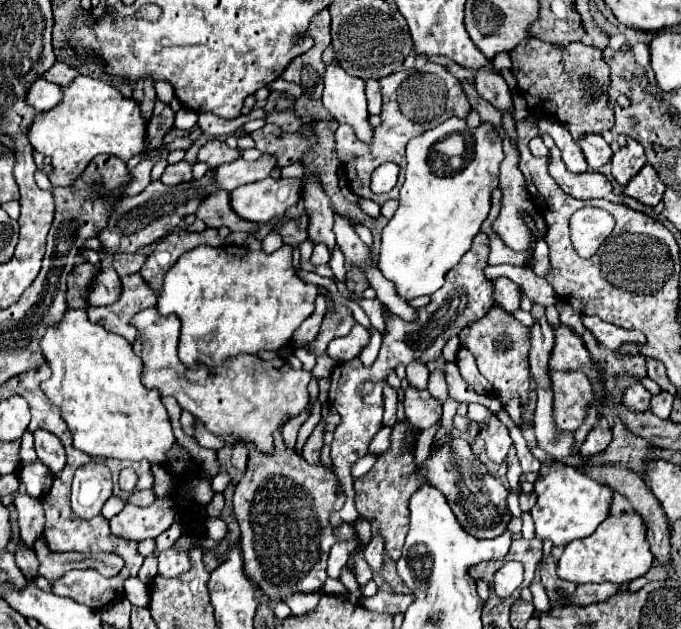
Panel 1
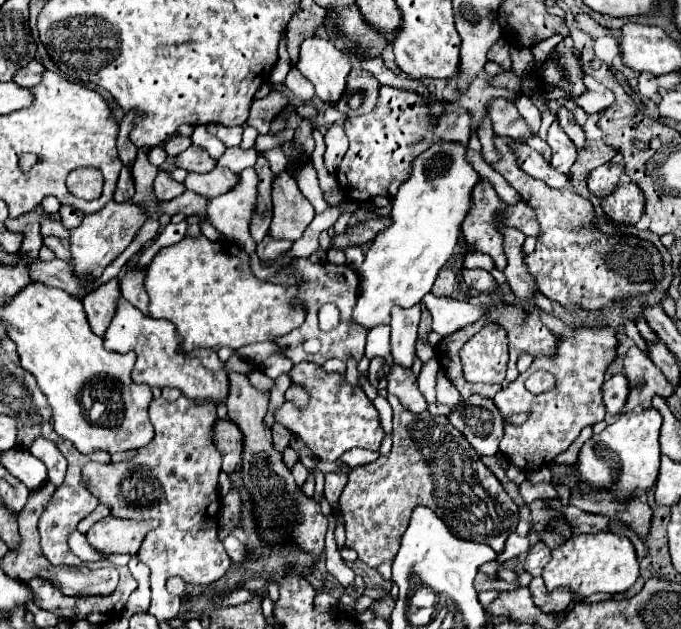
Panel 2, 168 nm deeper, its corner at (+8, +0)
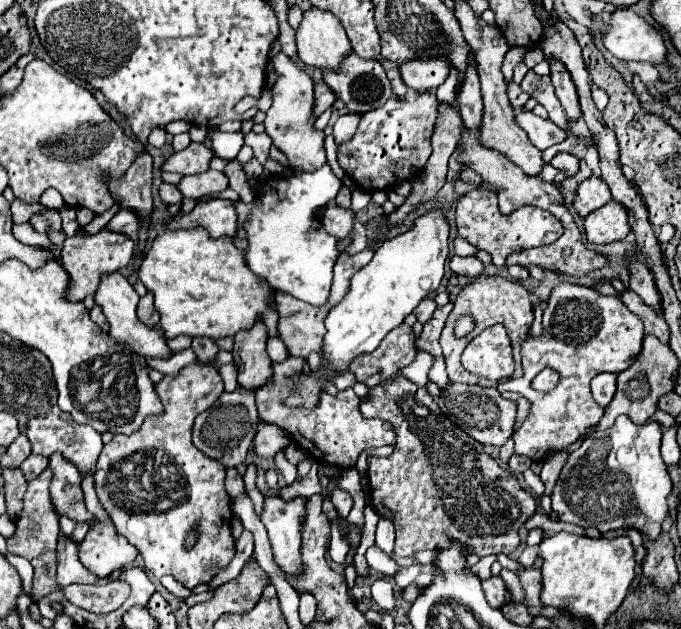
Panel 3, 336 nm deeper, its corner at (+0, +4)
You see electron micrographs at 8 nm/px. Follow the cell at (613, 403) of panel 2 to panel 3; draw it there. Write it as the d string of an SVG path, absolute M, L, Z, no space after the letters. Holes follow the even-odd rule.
M609 372L599 374L591 380L591 392L599 406L607 406L613 400L615 388L617 388L615 380L617 380L617 374L609 374Z

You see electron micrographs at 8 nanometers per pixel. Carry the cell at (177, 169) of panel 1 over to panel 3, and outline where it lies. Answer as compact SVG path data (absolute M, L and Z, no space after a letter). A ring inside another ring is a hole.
M161 184L161 188L159 188L159 196L161 196L161 200L163 200L163 204L165 204L165 206L179 204L179 202L183 200L181 192L179 192L173 184Z

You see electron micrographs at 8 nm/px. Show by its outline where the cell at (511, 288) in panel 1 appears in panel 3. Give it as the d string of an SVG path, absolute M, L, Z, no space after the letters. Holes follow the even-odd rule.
M455 254L455 256L451 256L449 266L457 276L467 276L467 278L475 278L475 276L479 276L483 272L483 264L475 256L461 258L461 256Z

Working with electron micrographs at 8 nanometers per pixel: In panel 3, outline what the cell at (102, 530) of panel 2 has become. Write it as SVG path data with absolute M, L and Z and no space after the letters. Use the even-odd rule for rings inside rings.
M83 476L81 488L83 488L83 494L85 494L87 510L89 510L91 514L97 516L99 524L97 524L95 528L91 528L89 534L85 536L85 540L79 544L79 560L81 560L81 564L83 564L91 574L95 574L95 576L99 576L99 578L109 578L111 572L115 572L115 570L123 570L125 566L129 566L129 564L137 558L139 552L137 552L137 548L133 548L123 536L119 536L119 534L115 532L113 524L109 522L105 510L103 510L101 504L99 504L97 494L95 494L95 488L89 484L89 480L93 480L93 476Z

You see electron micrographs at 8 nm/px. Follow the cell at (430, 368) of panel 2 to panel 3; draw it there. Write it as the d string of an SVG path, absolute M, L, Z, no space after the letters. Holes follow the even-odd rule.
M417 352L413 364L409 364L401 370L403 370L403 376L409 378L411 382L415 382L417 386L427 386L427 382L429 382L427 372L431 366L433 366L433 356L427 352Z

